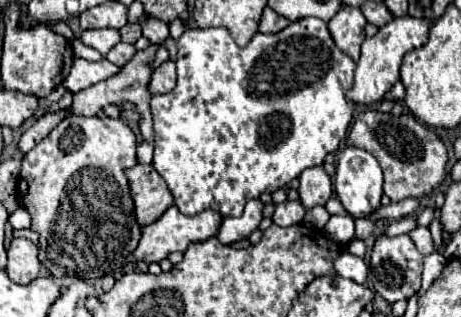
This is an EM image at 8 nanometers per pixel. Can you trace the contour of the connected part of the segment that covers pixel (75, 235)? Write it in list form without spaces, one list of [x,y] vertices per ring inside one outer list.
[[[67,116],[59,122],[59,126],[55,126],[55,130],[51,130],[51,134],[47,134],[47,138],[43,138],[39,142],[39,146],[35,146],[35,150],[31,150],[29,154],[23,156],[23,166],[21,166],[21,174],[19,174],[19,202],[27,208],[27,212],[31,214],[31,230],[39,232],[39,262],[51,272],[51,276],[75,276],[81,280],[99,280],[107,274],[115,274],[119,268],[123,268],[123,262],[127,262],[127,256],[133,254],[133,250],[137,248],[139,240],[141,240],[141,224],[135,218],[135,204],[131,198],[131,188],[129,188],[129,180],[125,176],[127,168],[137,166],[137,138],[133,134],[133,130],[123,122],[123,120],[113,120],[113,118],[83,118],[83,116]]]

